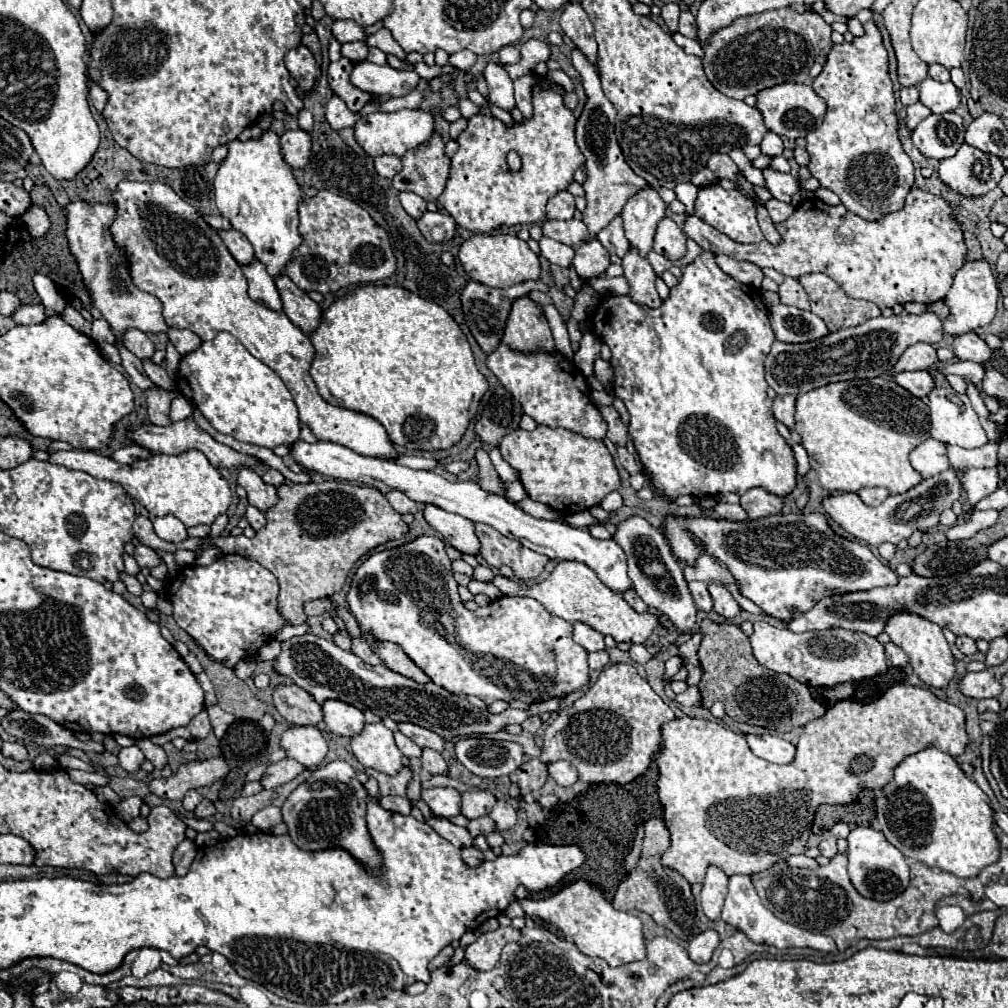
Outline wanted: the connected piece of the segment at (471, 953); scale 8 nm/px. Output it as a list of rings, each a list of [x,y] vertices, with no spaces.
[[[498,927],[496,931],[482,933],[476,943],[466,947],[466,957],[464,959],[472,967],[476,967],[480,971],[488,971],[498,963],[502,947],[506,943],[520,941],[520,937],[522,937],[522,933],[514,927]]]

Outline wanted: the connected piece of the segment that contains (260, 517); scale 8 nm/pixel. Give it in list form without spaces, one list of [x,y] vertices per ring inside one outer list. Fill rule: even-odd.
[[[248,505],[246,507],[246,519],[250,521],[250,525],[258,531],[258,529],[262,529],[264,527],[264,523],[266,523],[266,517],[264,517],[264,513],[258,509],[258,507],[252,507],[252,505]]]

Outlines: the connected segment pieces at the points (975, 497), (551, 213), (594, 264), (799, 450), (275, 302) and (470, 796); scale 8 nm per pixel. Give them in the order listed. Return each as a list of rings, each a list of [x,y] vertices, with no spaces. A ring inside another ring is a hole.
[[[970,467],[970,469],[956,471],[956,475],[960,479],[962,489],[966,491],[968,503],[971,507],[968,511],[968,519],[966,520],[968,521],[973,513],[972,507],[980,499],[988,497],[990,493],[994,493],[998,489],[998,469],[996,467],[992,467],[992,469],[974,469],[974,467]]]
[[[562,191],[558,195],[554,195],[548,205],[548,219],[572,219],[576,207],[574,207],[574,195],[570,191]]]
[[[592,239],[576,247],[576,255],[572,263],[580,277],[594,277],[608,269],[610,253],[598,239]]]
[[[794,445],[794,455],[796,455],[796,467],[798,467],[798,477],[804,477],[810,471],[810,461],[806,455],[806,449],[802,445]]]
[[[254,261],[252,265],[242,265],[242,271],[248,279],[248,295],[270,307],[272,311],[282,311],[282,301],[280,301],[280,293],[274,285],[274,279],[268,275],[266,267],[260,263],[260,261]]]
[[[466,791],[462,793],[462,815],[468,819],[488,815],[494,803],[496,797],[490,791]]]

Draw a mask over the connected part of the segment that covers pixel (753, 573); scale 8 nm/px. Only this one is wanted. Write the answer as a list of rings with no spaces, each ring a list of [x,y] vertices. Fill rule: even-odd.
[[[822,513],[770,515],[742,523],[710,517],[668,517],[664,525],[668,529],[672,553],[678,559],[692,565],[702,547],[706,547],[708,553],[728,565],[730,573],[740,583],[740,593],[776,619],[798,617],[826,595],[898,585],[898,575],[890,567],[882,565],[866,545],[838,537],[828,527]],[[686,531],[700,537],[702,547],[692,543]]]

